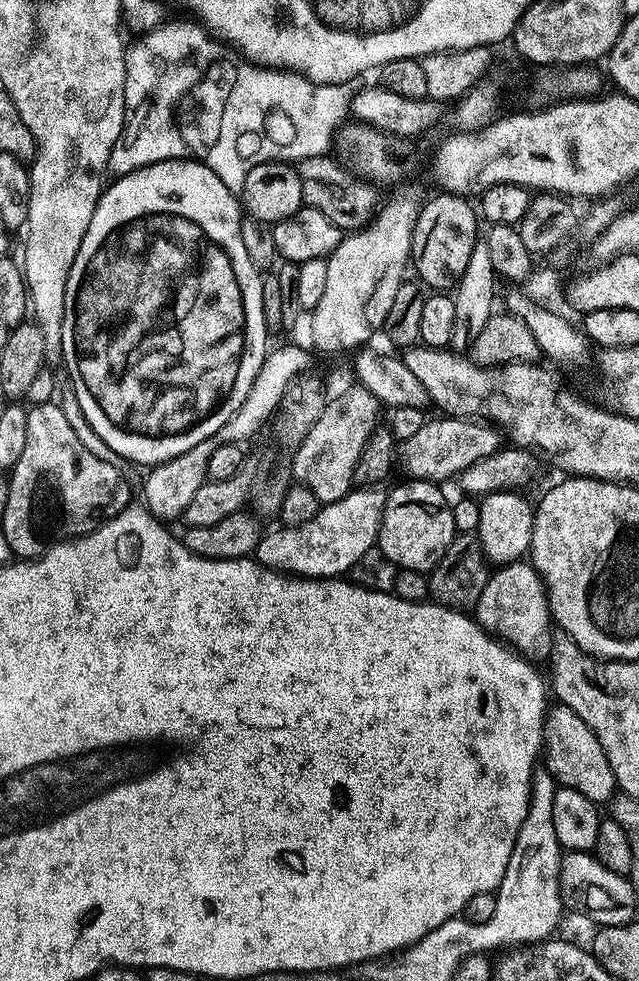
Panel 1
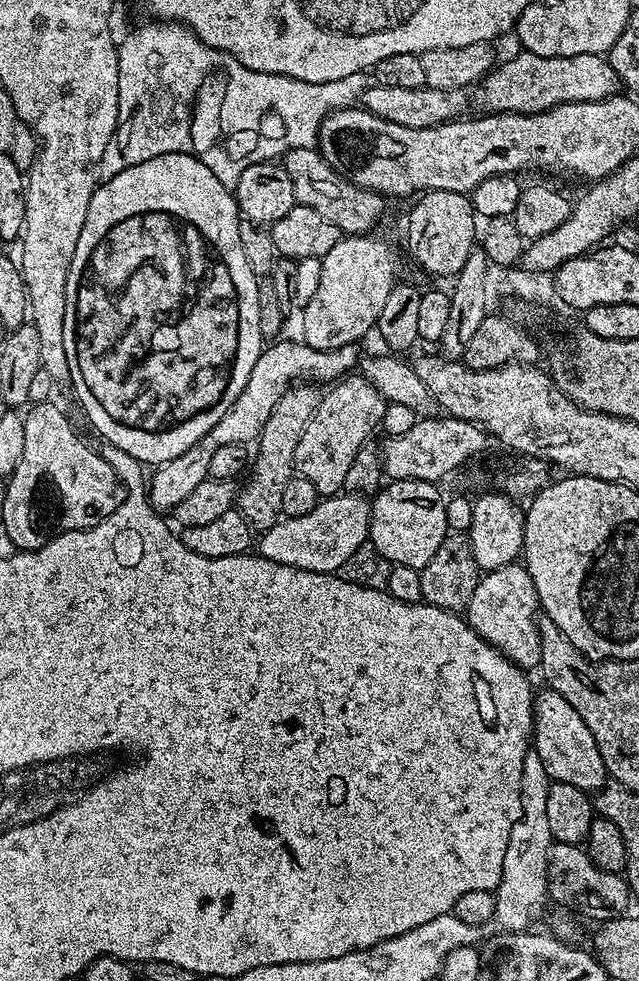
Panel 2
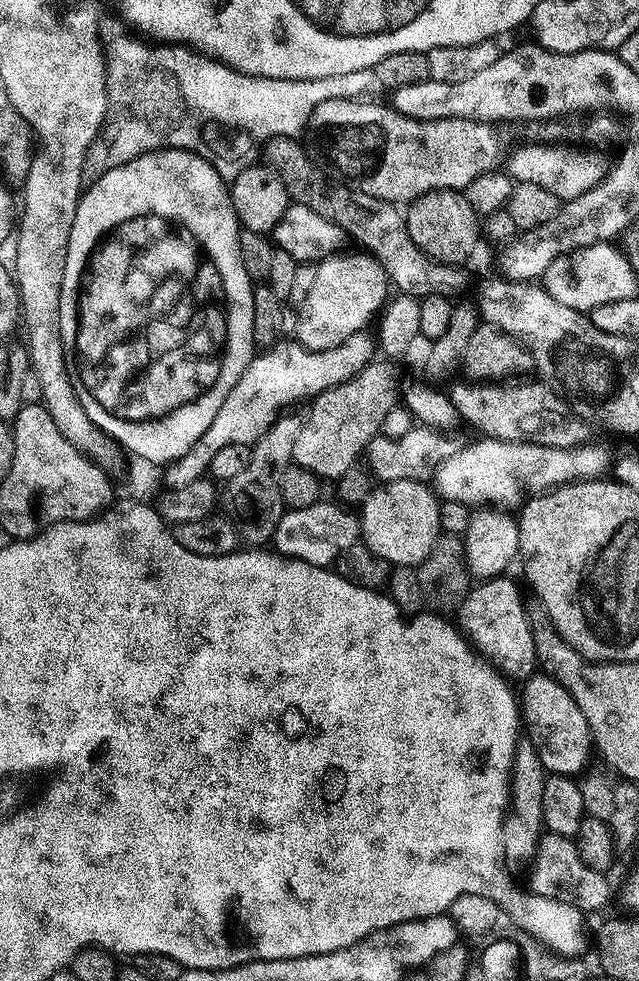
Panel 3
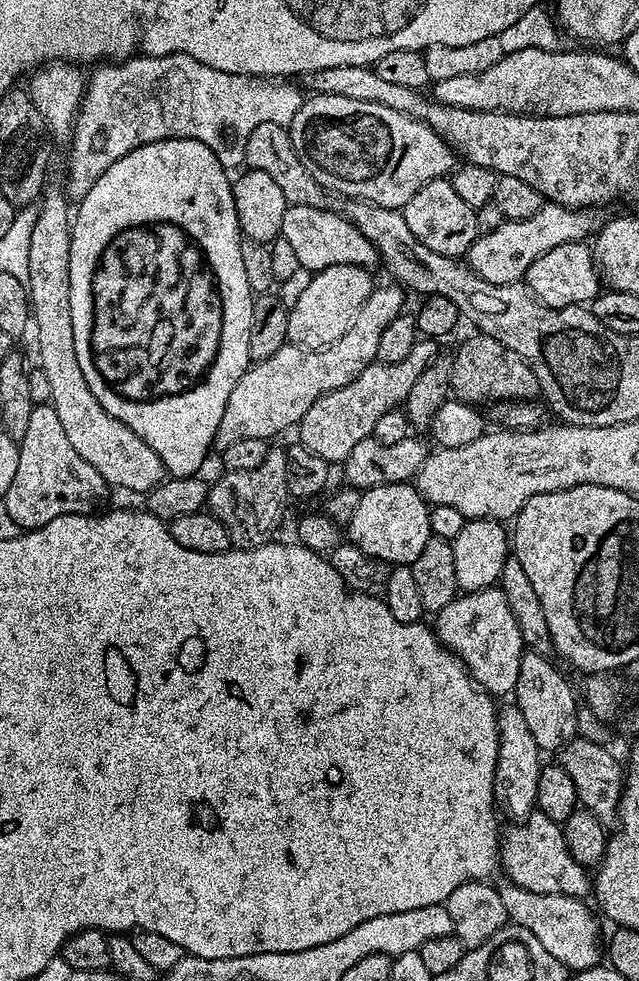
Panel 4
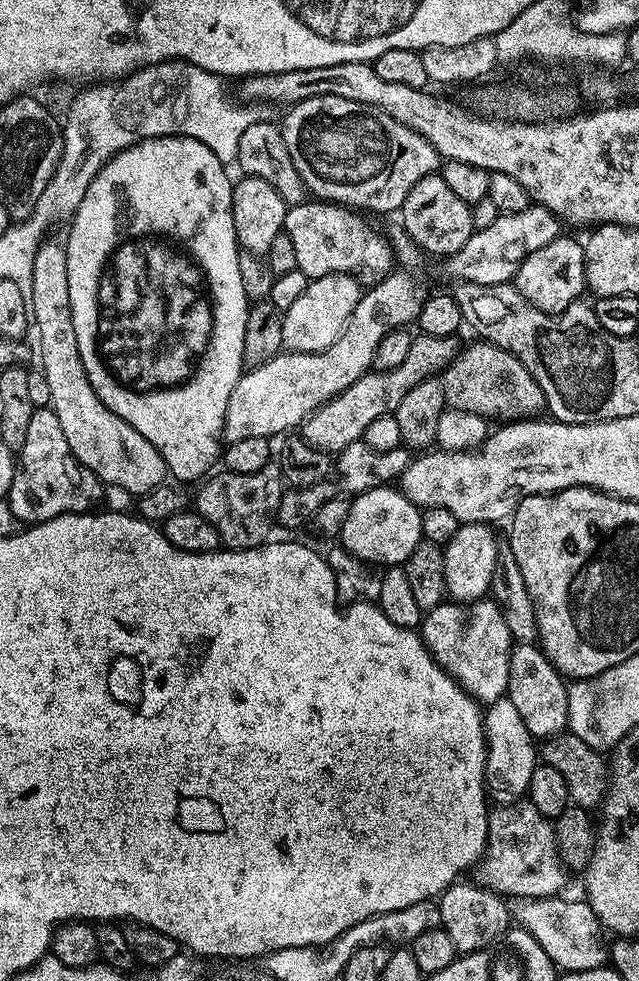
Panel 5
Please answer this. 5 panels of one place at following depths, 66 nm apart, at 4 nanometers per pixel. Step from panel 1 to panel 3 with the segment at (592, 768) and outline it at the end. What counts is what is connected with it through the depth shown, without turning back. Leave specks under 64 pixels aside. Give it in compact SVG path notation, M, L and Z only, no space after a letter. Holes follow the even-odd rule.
M533 674L523 681L522 688L524 693L521 691L518 696L522 728L527 740L535 746L545 773L575 777L585 769L588 751L591 753L594 748L586 714L578 710L578 702L570 698L553 676Z

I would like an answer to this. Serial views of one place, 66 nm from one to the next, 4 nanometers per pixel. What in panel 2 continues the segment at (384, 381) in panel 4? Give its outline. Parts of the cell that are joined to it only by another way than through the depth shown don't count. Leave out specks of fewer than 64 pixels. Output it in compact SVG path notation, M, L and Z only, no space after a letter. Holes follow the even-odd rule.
M349 374L329 388L332 389L321 395L318 410L314 410L314 414L308 419L302 439L294 450L295 471L314 482L314 490L318 490L321 498L337 495L343 489L346 470L350 470L350 465L354 463L354 454L358 454L358 450L362 450L362 446L373 439L372 431L375 428L377 431L383 425L386 403L384 395L360 374Z

